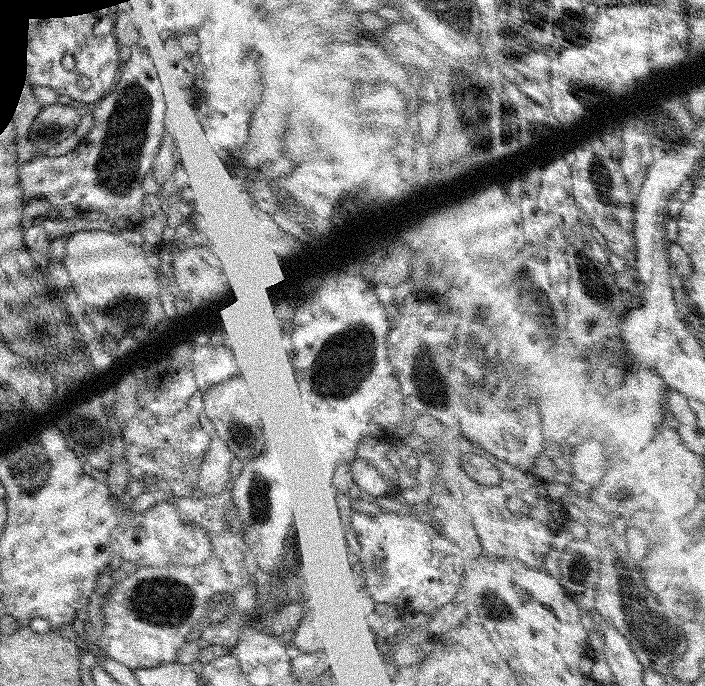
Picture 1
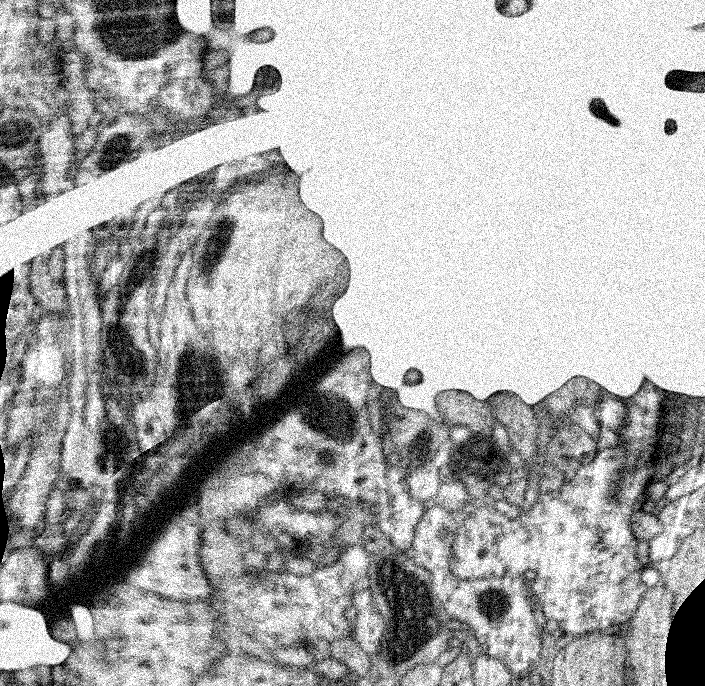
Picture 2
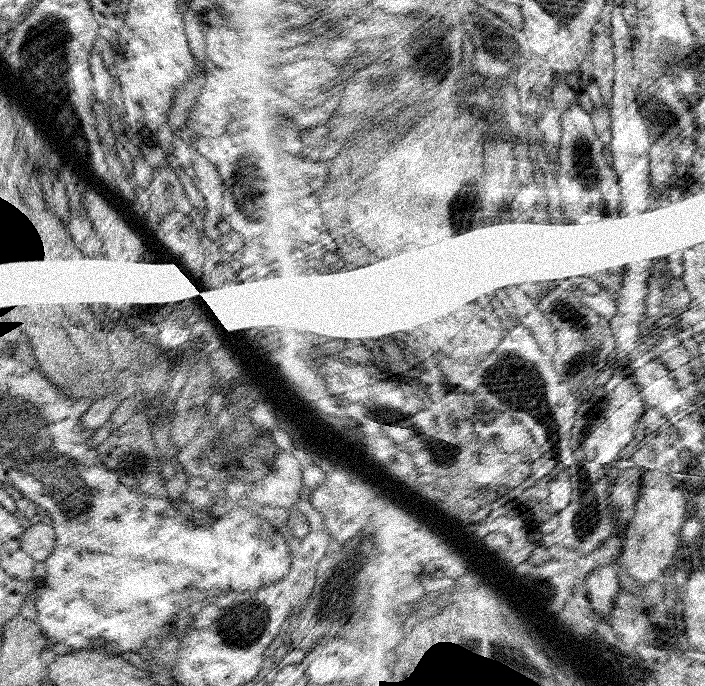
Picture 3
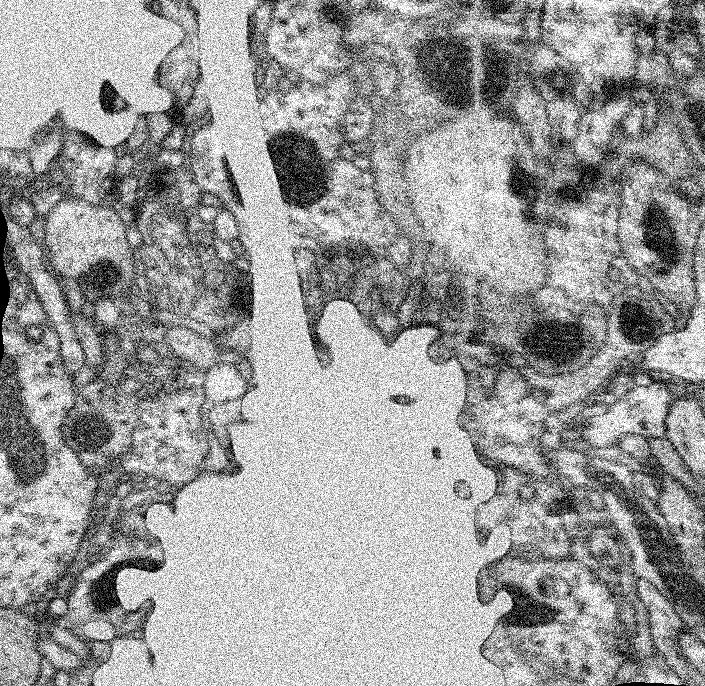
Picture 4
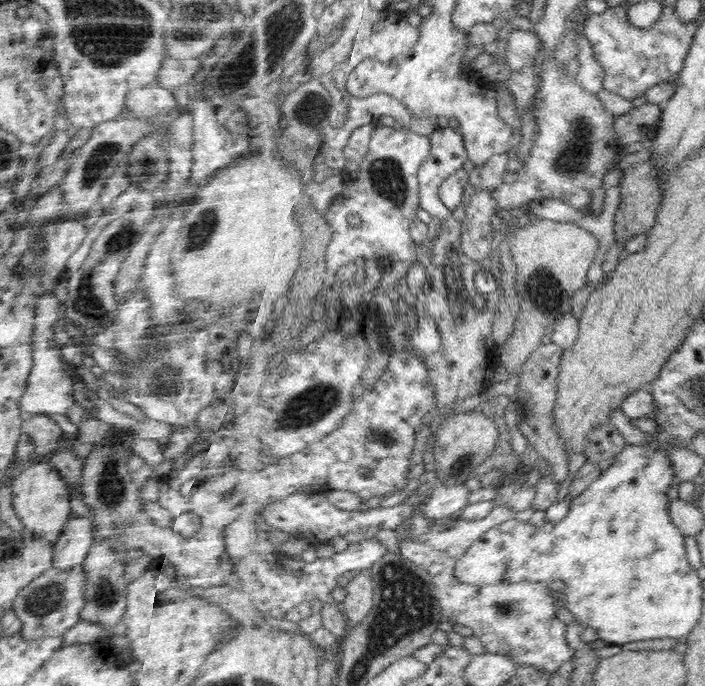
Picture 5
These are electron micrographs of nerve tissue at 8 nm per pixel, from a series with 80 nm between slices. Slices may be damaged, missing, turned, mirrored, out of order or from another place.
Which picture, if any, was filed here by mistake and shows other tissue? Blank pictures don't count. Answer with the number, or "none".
none

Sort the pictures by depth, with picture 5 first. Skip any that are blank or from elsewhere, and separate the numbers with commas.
5, 2, 3, 1, 4

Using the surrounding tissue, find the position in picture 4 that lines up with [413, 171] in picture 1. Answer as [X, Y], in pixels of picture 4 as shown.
[370, 128]

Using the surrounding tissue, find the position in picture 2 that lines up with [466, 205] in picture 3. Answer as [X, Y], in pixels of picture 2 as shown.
[223, 226]

